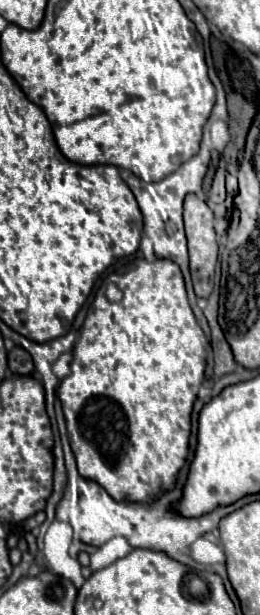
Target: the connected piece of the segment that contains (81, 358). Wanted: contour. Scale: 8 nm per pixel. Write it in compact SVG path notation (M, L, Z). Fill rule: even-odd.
M138 259L134 263L134 269L126 271L124 275L112 275L110 277L112 283L118 285L118 289L124 293L124 297L118 303L110 303L106 299L104 289L100 289L96 293L96 299L86 315L86 321L82 325L82 333L78 343L72 349L72 363L70 363L70 375L64 377L60 381L58 387L58 397L62 401L62 411L66 417L66 427L68 427L68 437L70 437L70 445L74 451L74 457L78 461L78 473L84 479L92 479L96 483L100 483L116 501L128 499L128 501L140 501L140 503L150 503L152 499L156 499L162 489L168 491L174 485L174 479L180 471L180 467L186 461L188 455L188 437L190 437L190 413L192 413L192 405L196 399L196 393L202 385L204 379L204 369L206 369L206 349L204 349L204 333L200 329L200 325L194 319L194 313L190 309L188 297L186 297L186 289L184 289L184 279L182 279L182 271L180 267L176 267L176 263L172 263L170 259L154 259L154 261L146 261L146 259Z

